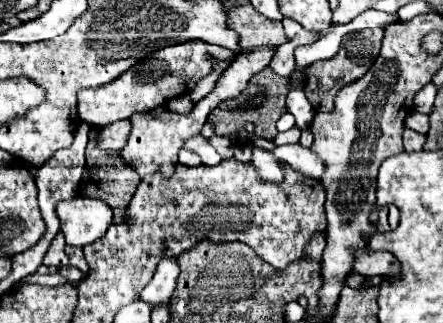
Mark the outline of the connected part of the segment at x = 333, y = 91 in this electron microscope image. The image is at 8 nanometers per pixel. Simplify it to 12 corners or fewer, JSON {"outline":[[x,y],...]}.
{"outline":[[383,29],[349,33],[339,53],[309,67],[305,95],[333,111],[341,87],[367,73]]}

